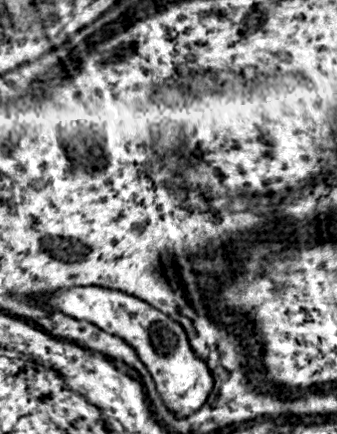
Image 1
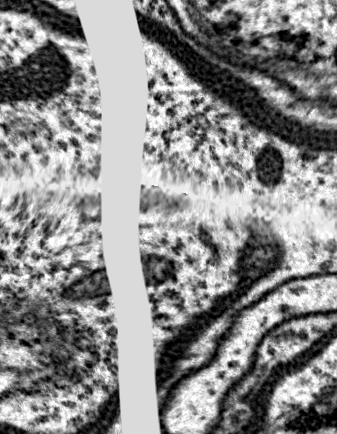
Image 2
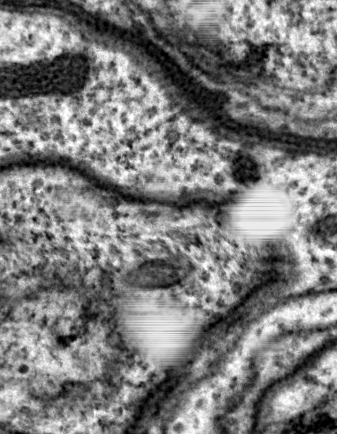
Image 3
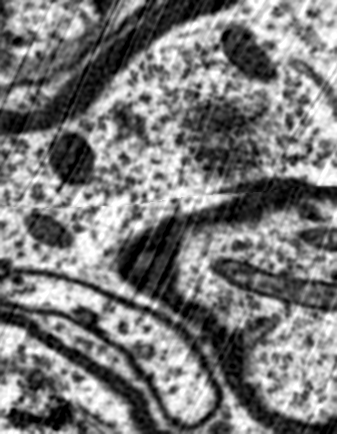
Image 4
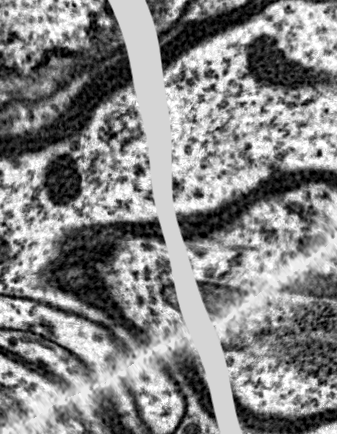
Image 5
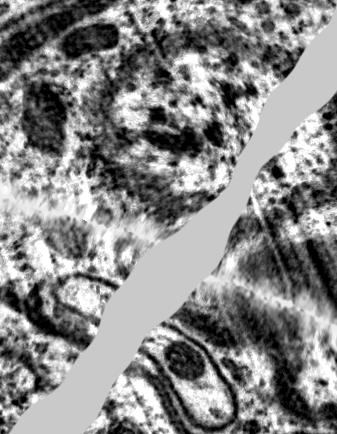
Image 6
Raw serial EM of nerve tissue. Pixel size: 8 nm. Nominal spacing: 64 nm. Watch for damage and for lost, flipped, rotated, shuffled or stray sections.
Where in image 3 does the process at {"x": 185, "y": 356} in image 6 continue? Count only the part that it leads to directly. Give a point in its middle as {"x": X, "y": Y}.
{"x": 193, "y": 428}

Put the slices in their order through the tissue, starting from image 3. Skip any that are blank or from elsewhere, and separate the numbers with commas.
3, 2, 5, 4, 1, 6

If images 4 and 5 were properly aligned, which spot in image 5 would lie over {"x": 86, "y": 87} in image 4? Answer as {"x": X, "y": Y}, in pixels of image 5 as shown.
{"x": 76, "y": 97}

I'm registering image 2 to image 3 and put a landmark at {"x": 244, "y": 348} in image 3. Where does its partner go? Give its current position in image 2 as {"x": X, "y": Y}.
{"x": 249, "y": 339}

